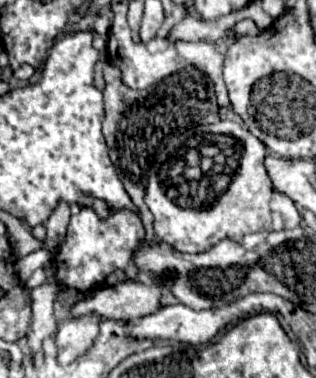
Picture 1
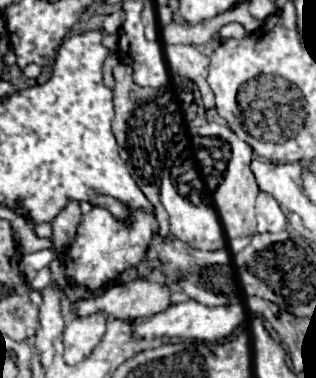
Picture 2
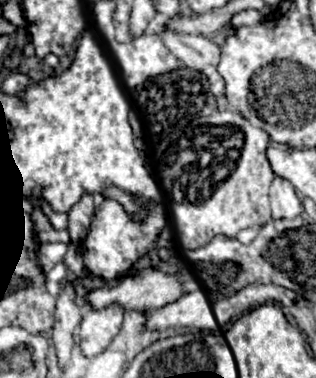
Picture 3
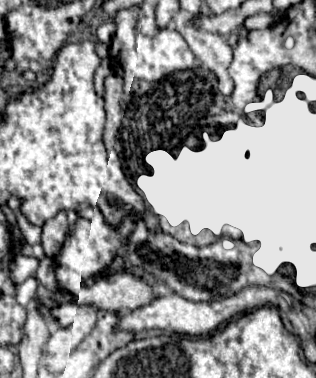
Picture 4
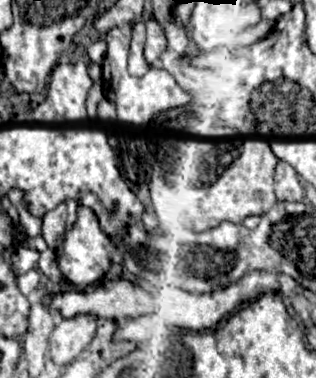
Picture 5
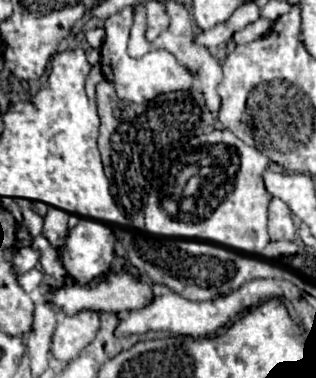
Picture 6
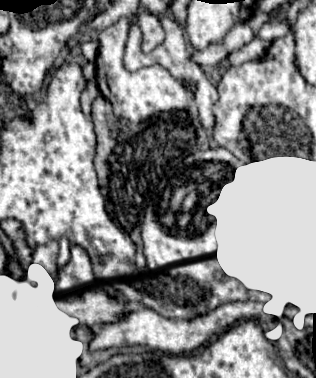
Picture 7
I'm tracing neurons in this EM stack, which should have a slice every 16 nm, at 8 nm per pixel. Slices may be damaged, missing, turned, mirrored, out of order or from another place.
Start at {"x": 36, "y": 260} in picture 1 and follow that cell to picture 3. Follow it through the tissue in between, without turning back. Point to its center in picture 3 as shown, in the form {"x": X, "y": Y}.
{"x": 49, "y": 254}

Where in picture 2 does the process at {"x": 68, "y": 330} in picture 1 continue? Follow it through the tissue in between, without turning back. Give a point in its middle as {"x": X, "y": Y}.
{"x": 83, "y": 335}

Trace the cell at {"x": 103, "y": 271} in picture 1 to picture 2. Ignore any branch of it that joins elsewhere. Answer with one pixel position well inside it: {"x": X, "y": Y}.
{"x": 106, "y": 248}

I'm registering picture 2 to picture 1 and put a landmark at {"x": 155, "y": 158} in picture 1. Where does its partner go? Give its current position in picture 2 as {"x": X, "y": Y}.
{"x": 166, "y": 156}

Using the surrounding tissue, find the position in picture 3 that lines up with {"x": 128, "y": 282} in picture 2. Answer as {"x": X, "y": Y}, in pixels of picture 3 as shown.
{"x": 142, "y": 272}

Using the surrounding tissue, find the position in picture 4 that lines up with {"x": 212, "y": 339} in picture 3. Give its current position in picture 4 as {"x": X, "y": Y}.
{"x": 188, "y": 343}

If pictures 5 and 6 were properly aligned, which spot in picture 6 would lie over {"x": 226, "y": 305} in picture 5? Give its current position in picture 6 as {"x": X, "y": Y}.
{"x": 228, "y": 311}

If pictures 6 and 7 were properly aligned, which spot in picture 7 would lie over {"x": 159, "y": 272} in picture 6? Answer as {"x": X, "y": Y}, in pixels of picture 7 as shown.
{"x": 135, "y": 289}

